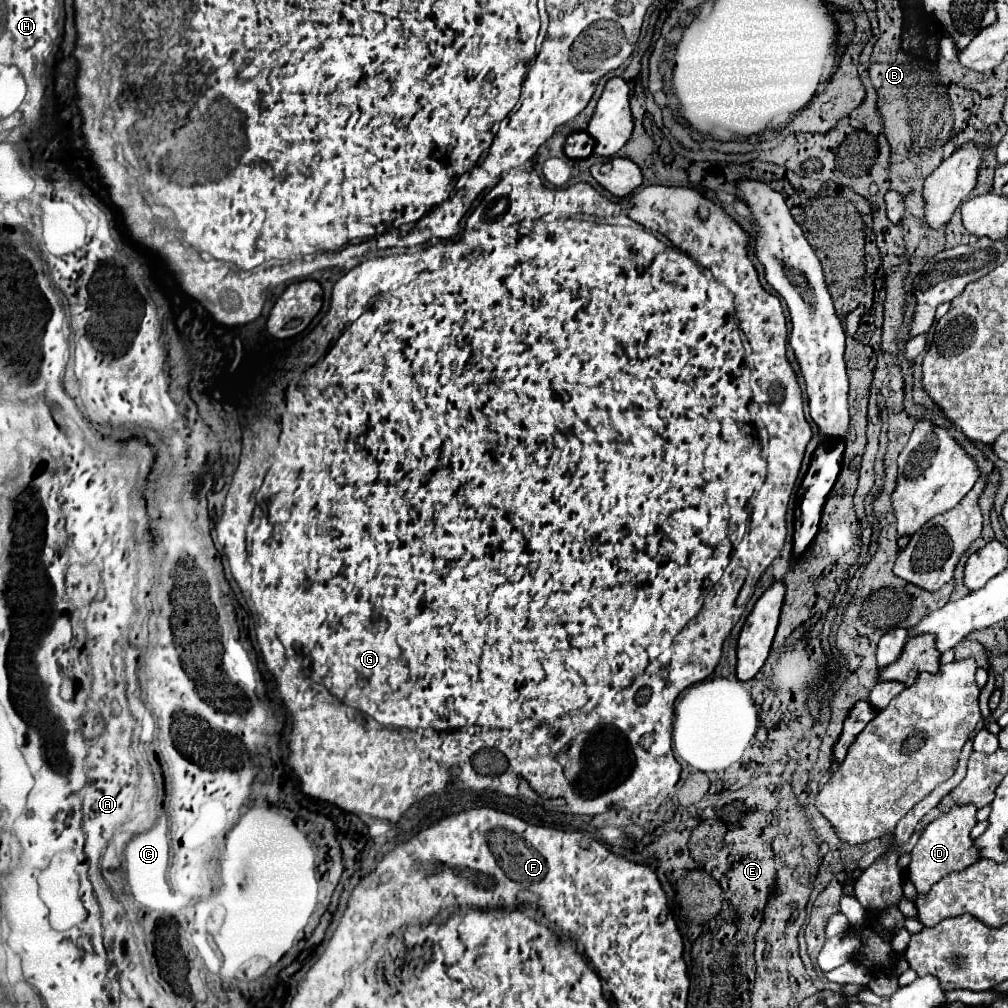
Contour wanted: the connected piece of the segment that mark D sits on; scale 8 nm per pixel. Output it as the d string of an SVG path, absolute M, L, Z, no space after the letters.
M963 804L951 808L947 814L943 812L923 830L919 842L911 852L911 864L909 864L909 880L913 882L919 894L927 894L931 886L939 882L943 876L965 870L969 864L975 864L981 858L979 848L975 846L975 840L969 834L975 824L977 824L977 808L973 804Z

